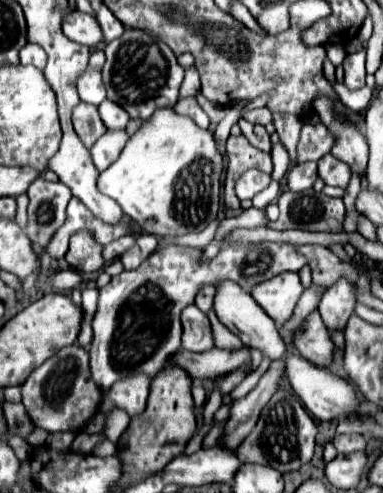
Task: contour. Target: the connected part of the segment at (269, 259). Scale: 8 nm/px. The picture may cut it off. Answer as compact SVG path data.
M253 243L253 245L231 245L227 249L221 249L219 255L211 261L205 261L199 265L201 253L189 247L179 247L179 245L169 245L151 257L147 257L137 269L133 271L123 271L115 275L109 285L99 289L99 303L97 303L97 313L93 317L93 343L89 347L91 353L91 375L95 383L103 391L103 401L101 407L95 415L95 419L89 421L87 433L103 433L105 425L105 413L113 409L111 399L107 397L107 389L117 381L117 379L127 379L129 375L145 373L149 377L155 377L167 363L169 355L173 355L181 347L181 311L193 303L197 291L201 285L217 285L221 279L233 279L239 283L243 289L251 291L253 285L271 279L283 271L299 271L305 265L305 257L297 253L295 245L291 243Z

